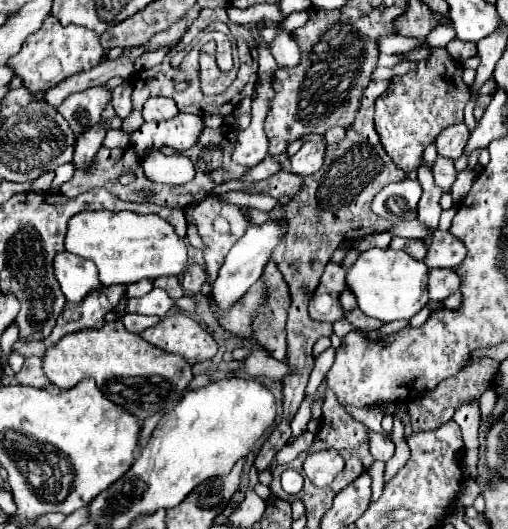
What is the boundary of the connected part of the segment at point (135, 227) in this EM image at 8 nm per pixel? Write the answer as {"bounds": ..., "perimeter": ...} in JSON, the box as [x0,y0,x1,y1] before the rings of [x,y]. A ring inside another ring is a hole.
{"bounds":[66,212,188,286],"perimeter":[[[82,212],[68,222],[66,250],[92,260],[98,266],[98,276],[104,286],[136,284],[162,276],[180,276],[188,266],[188,250],[172,224],[158,214],[136,212]]]}

